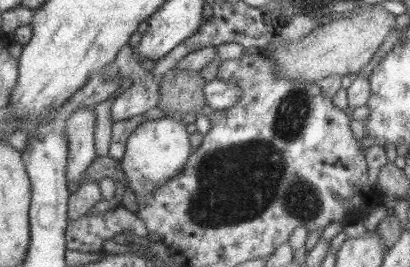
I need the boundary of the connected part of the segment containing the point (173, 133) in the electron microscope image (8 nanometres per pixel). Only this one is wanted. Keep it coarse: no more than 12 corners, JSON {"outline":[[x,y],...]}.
{"outline":[[142,120],[120,159],[146,199],[190,156],[184,122]]}

